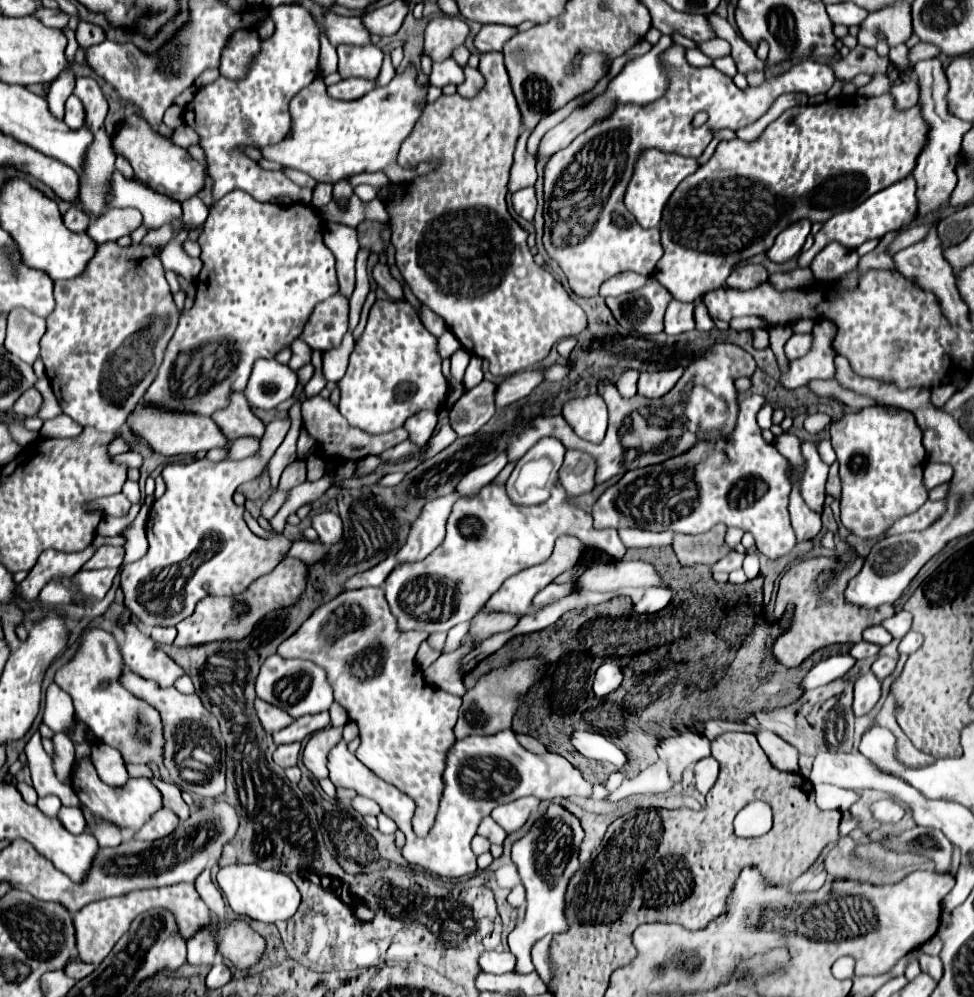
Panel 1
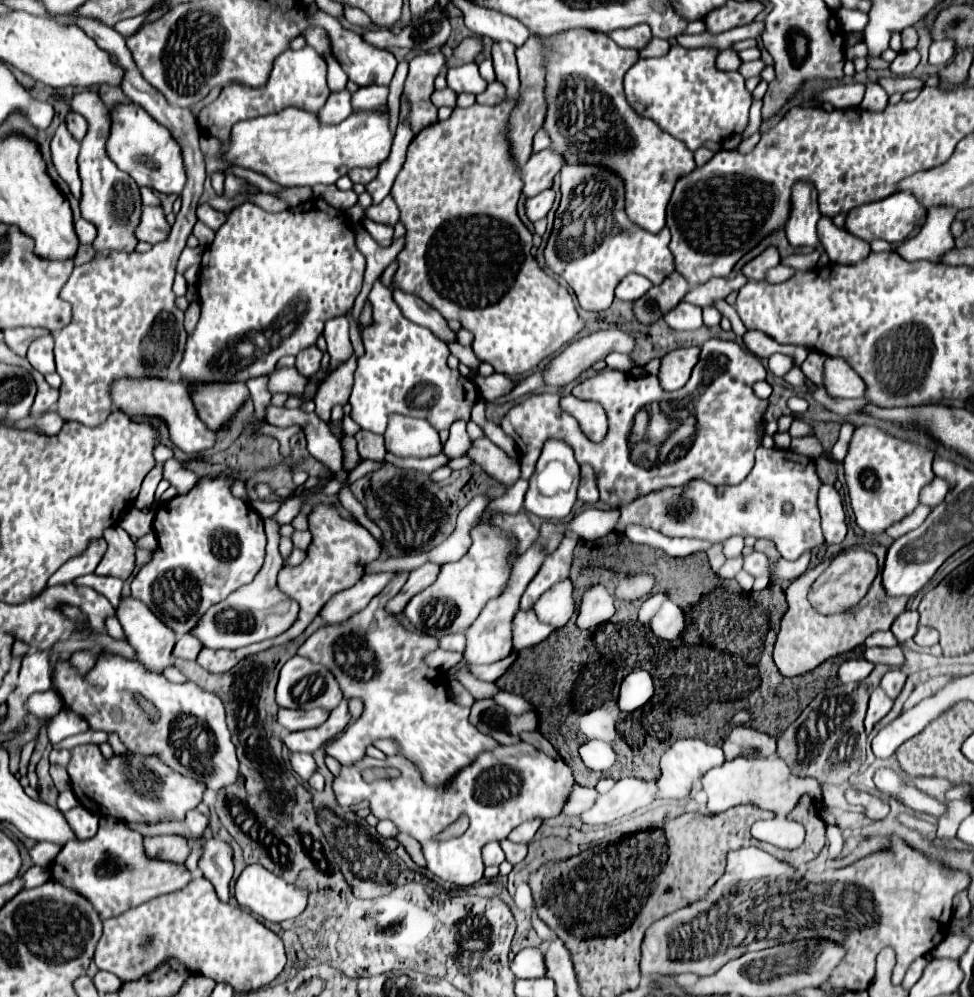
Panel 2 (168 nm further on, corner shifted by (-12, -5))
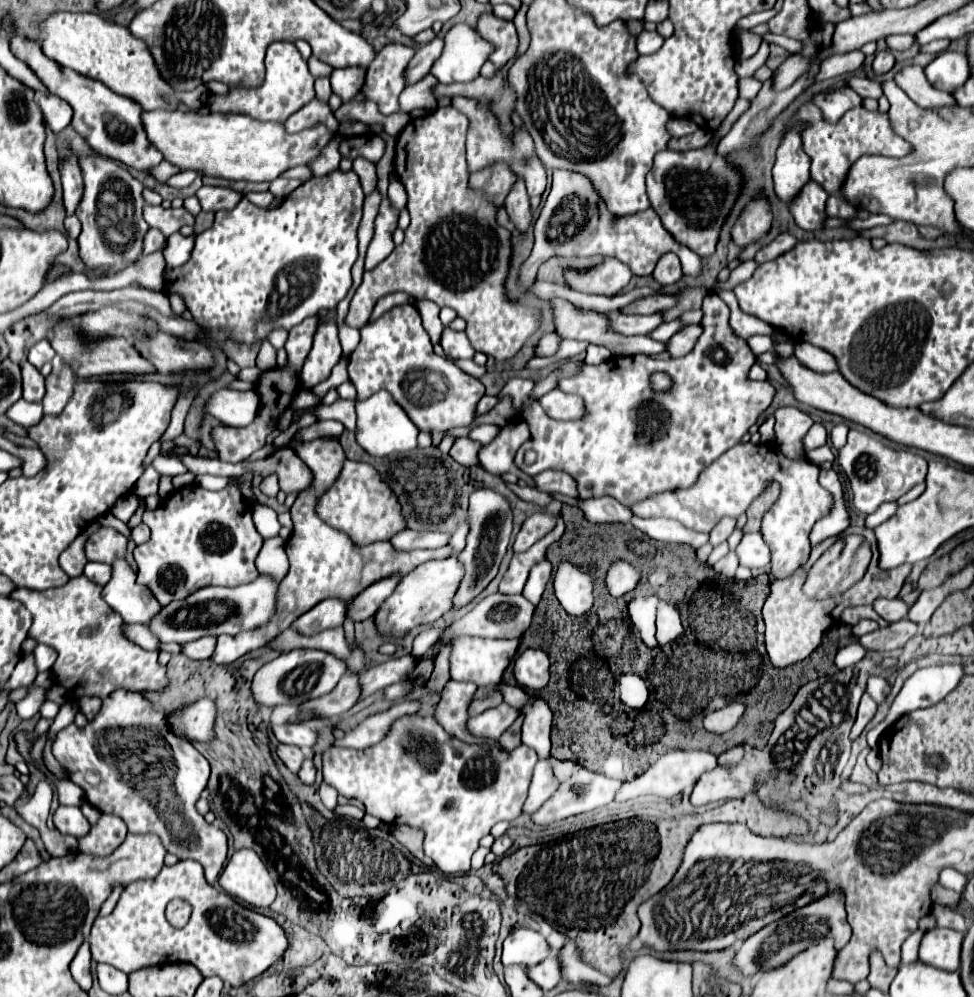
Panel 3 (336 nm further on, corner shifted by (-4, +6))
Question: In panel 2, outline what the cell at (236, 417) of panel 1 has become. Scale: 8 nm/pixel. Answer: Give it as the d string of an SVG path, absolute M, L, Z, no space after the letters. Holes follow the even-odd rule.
M208 384L208 386L210 388L196 388L196 396L192 396L192 400L196 404L200 420L204 420L204 424L212 432L220 432L232 422L232 418L244 406L244 402L250 400L250 390L246 384Z

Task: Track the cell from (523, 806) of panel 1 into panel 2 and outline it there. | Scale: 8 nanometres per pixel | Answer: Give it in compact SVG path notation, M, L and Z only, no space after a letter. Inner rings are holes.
M542 818L538 820L528 820L528 822L522 822L520 826L516 826L516 830L512 830L510 832L510 836L508 836L508 840L512 840L512 842L530 842L532 838L534 838L534 834L536 834L536 830L540 828L540 824L542 824Z

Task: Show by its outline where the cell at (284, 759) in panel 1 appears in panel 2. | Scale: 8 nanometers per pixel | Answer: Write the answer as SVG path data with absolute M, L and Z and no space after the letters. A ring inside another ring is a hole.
M294 752L294 754L290 756L290 764L292 764L294 772L296 772L300 778L304 778L304 780L308 780L308 778L312 776L312 772L316 770L316 764L314 764L312 754L304 754L304 752Z

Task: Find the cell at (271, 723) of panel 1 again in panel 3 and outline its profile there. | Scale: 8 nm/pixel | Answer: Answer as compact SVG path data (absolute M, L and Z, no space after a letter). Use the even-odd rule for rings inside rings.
M346 675L340 679L336 689L328 693L328 697L308 701L300 705L300 709L314 709L326 717L340 717L342 713L352 709L358 699L360 699L360 681L356 675Z

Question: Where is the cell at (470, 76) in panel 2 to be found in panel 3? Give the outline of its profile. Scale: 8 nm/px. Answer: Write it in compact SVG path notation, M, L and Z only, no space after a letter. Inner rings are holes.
M458 23L444 35L444 51L430 69L440 83L450 85L454 81L474 81L480 75L480 67L492 53L492 43L484 41L476 29Z

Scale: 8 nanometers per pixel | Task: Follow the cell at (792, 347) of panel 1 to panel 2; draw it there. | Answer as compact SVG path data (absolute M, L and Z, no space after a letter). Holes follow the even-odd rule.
M776 354L776 356L770 356L770 360L768 360L768 368L770 368L776 376L786 376L786 374L794 368L794 360L792 360L790 356Z

